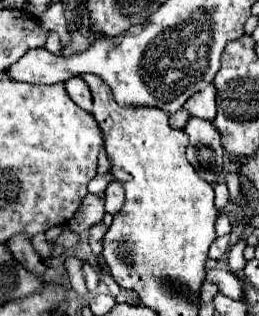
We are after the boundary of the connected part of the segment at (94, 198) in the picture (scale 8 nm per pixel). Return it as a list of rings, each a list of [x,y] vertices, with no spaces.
[[[87,193],[81,201],[81,207],[79,211],[71,217],[71,221],[67,223],[67,227],[73,231],[73,233],[83,233],[87,231],[91,225],[99,223],[105,215],[105,207],[103,207],[103,195],[93,195],[93,193]]]

